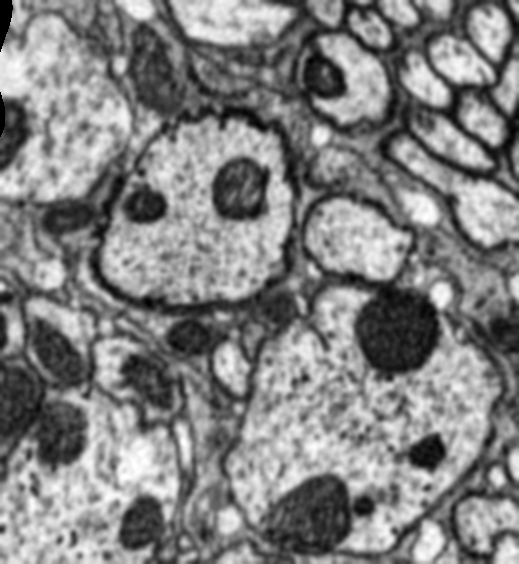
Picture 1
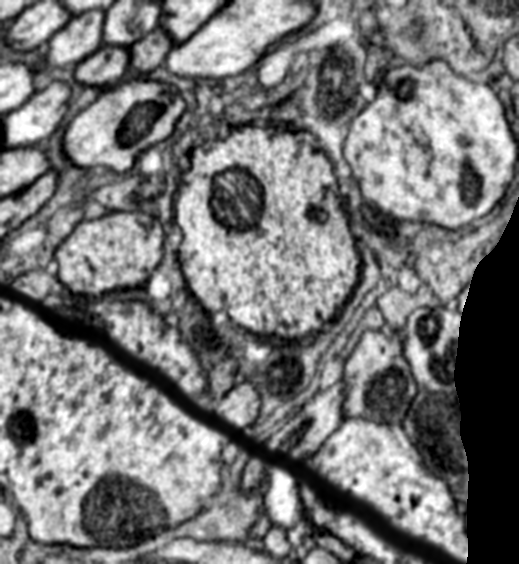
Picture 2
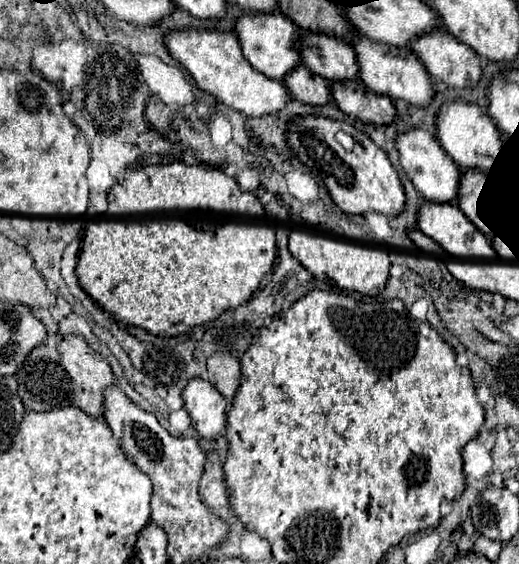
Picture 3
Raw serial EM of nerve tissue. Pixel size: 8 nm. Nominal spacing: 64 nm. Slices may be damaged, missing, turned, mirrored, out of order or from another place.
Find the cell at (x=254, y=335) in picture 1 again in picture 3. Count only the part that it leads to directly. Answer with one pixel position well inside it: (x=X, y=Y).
(x=224, y=370)

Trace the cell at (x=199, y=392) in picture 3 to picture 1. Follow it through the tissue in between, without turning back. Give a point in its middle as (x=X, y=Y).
(x=229, y=365)

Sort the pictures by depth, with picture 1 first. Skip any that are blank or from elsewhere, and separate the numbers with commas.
1, 2, 3

